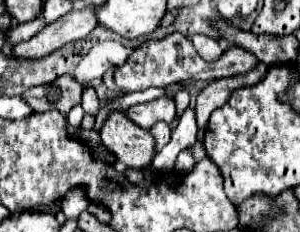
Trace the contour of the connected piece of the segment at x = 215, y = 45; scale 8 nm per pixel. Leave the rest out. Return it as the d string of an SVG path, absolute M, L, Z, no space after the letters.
M195 34L195 36L191 38L191 42L193 42L195 50L199 52L199 56L201 56L205 62L213 62L213 60L217 60L217 58L223 54L223 50L221 50L221 44L219 44L217 40L209 38L209 36Z

